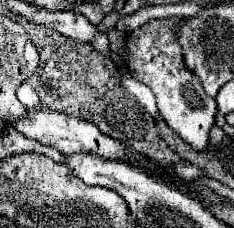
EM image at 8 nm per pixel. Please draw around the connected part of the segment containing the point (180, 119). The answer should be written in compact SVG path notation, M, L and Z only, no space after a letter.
M182 17L152 19L142 27L126 35L126 61L128 71L134 79L148 85L156 97L158 113L188 145L194 149L206 149L208 131L214 125L216 101L206 95L198 77L184 65L182 47L176 39L176 27L182 23Z

